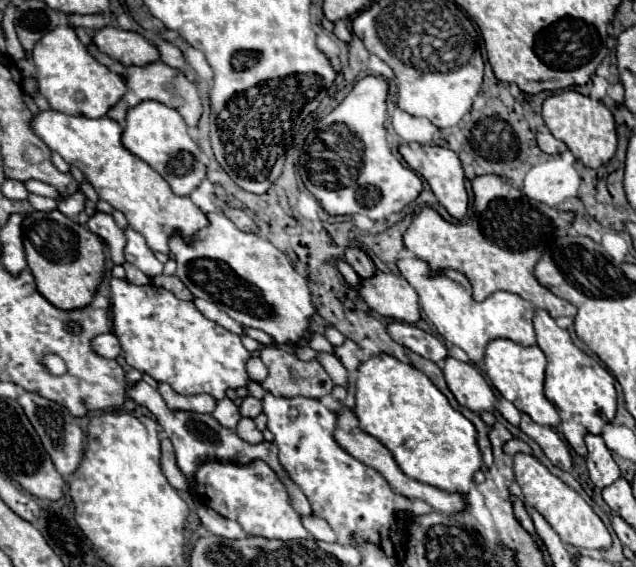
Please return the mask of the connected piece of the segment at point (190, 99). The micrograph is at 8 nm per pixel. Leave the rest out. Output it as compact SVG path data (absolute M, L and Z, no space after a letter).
M154 61L154 63L148 63L148 65L142 65L142 67L136 67L136 65L130 65L128 67L128 79L126 79L126 95L108 111L108 117L118 121L120 125L124 125L126 121L126 113L130 107L138 105L140 101L146 101L146 99L154 99L154 101L160 101L172 109L176 109L184 121L188 125L196 125L200 115L202 115L202 105L200 105L200 97L198 97L198 89L196 89L196 83L190 81L180 69L174 69L162 61Z

